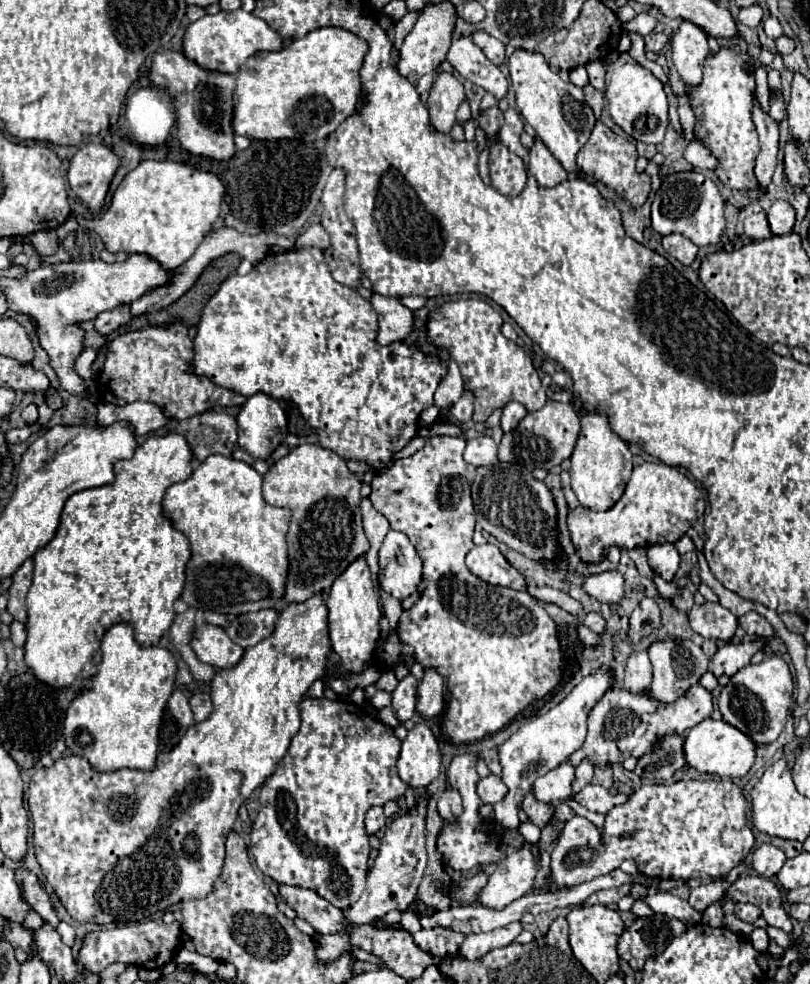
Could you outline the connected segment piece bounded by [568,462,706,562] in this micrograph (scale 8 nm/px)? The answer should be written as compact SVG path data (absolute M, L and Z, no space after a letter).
M644 462L634 468L626 492L614 508L592 512L578 506L568 514L568 526L580 558L586 562L600 562L610 546L630 550L636 546L680 540L686 530L694 526L698 516L704 514L704 508L706 500L688 476L662 462Z

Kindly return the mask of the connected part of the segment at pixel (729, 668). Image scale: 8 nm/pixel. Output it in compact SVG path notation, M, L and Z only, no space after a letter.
M754 638L750 642L728 642L722 648L718 648L716 656L710 660L710 672L714 672L714 676L720 674L728 674L734 676L740 668L744 668L746 664L750 664L750 658L762 650L766 644L766 638Z

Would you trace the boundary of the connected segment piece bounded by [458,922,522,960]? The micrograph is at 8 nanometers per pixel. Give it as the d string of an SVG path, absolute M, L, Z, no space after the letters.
M512 922L508 926L496 928L492 932L482 932L482 934L468 934L464 938L464 942L460 944L458 956L466 958L466 960L478 960L484 954L488 954L494 948L502 948L514 942L514 938L522 932L522 924L520 922Z

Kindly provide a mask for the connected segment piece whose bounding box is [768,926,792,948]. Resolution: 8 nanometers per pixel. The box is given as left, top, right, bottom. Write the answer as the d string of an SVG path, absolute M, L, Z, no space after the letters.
M768 926L768 936L778 944L778 946L782 946L782 948L786 948L792 940L790 940L790 936L784 932L784 930L778 930L778 928L772 928L772 926Z

